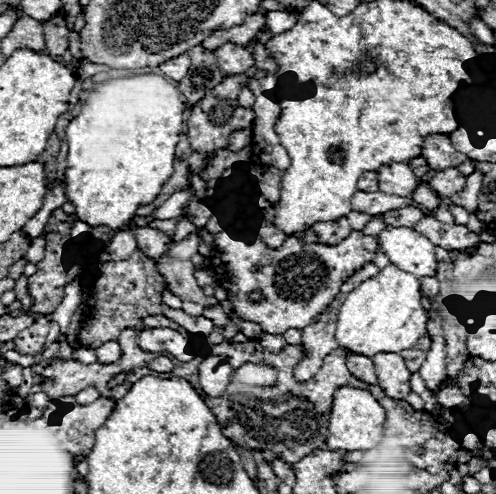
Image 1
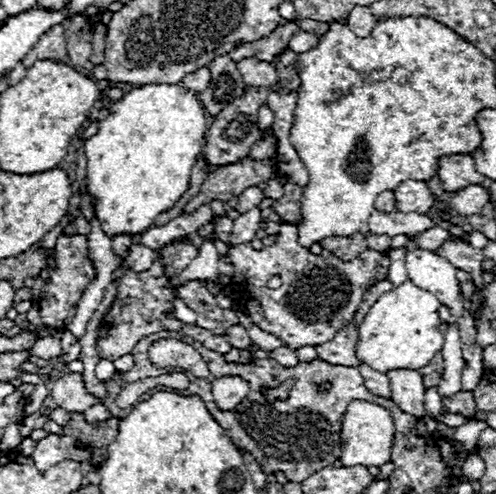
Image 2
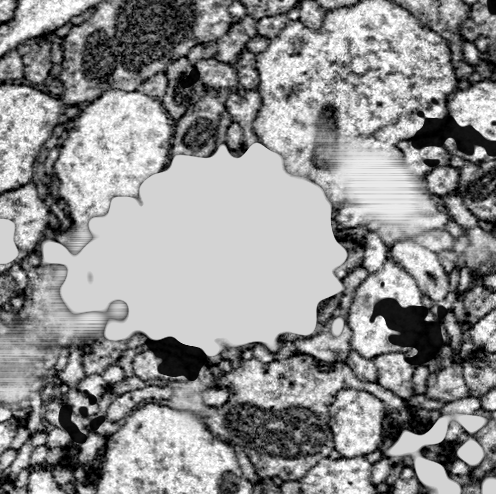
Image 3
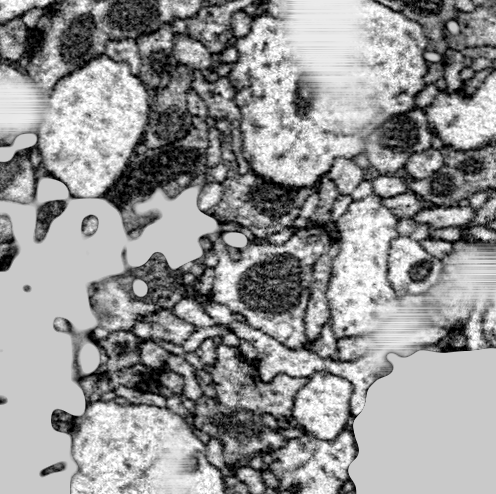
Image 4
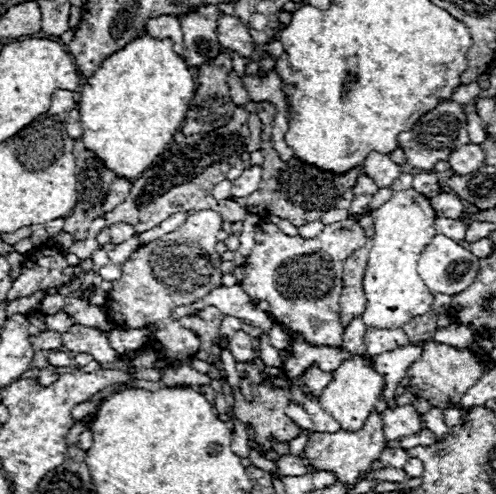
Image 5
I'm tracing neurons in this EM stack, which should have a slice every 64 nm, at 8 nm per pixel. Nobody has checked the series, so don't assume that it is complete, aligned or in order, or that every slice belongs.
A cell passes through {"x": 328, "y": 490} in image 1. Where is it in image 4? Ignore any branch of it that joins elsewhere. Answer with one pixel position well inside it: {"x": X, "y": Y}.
{"x": 319, "y": 469}

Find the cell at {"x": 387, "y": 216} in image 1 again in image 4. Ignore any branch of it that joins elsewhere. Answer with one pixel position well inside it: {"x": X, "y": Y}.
{"x": 431, "y": 217}

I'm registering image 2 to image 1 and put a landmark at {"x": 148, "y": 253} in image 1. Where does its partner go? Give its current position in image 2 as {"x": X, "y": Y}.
{"x": 166, "y": 268}

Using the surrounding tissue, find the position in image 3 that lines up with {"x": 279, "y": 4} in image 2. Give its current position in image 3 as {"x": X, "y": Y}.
{"x": 231, "y": 7}

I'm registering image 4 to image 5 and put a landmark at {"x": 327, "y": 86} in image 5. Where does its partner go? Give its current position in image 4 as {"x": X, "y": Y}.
{"x": 285, "y": 93}

